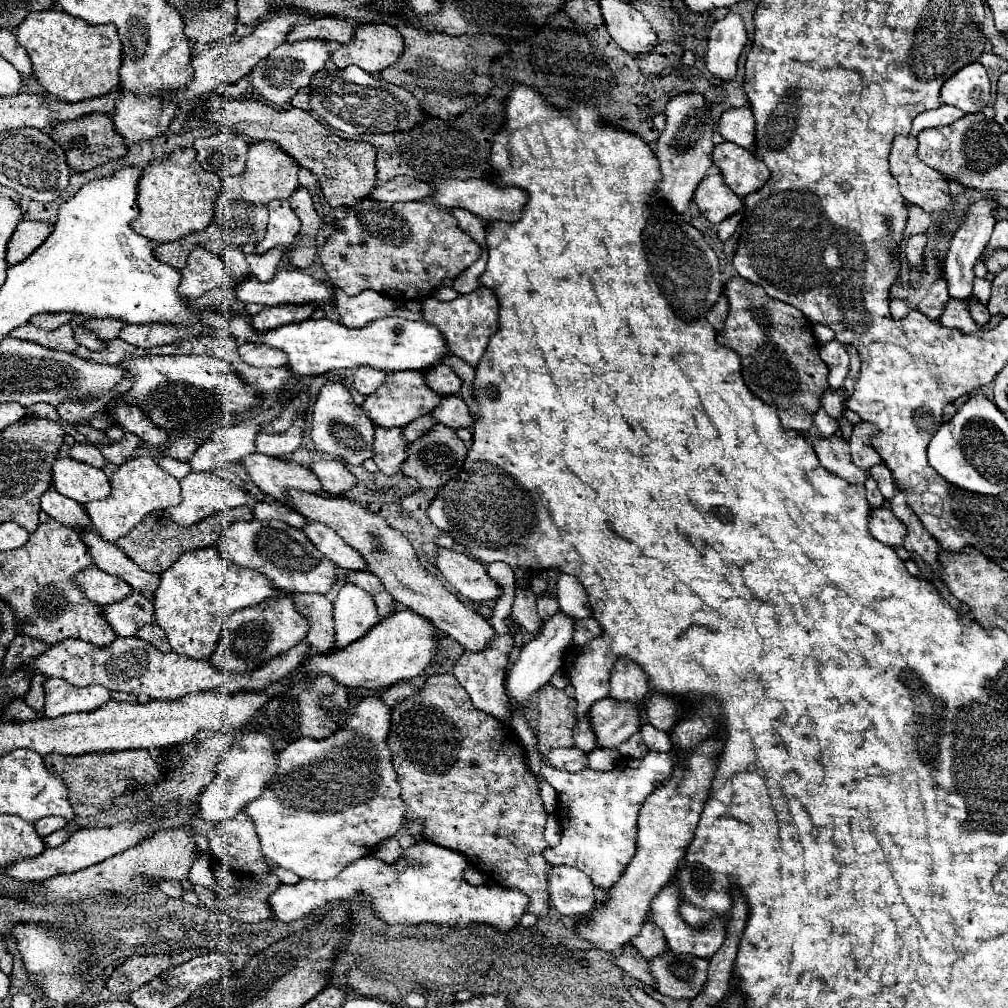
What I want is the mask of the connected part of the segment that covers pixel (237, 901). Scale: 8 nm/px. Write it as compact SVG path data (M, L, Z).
M245 810L231 820L223 820L215 824L211 830L207 830L207 838L209 838L209 848L213 852L211 870L221 886L221 890L217 890L215 896L223 906L229 908L227 916L231 916L237 922L249 922L249 924L271 918L267 898L273 892L273 888L279 886L281 880L271 872L271 866L261 854L257 832Z

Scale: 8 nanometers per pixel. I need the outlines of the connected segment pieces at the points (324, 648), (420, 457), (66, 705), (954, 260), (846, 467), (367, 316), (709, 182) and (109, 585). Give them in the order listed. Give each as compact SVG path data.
M291 594L295 608L309 622L307 642L313 646L313 652L329 652L333 648L333 604L327 596L321 594Z
M435 424L425 436L421 436L421 440L409 444L405 464L401 464L401 472L409 478L415 478L421 488L437 490L443 482L457 476L465 456L467 456L467 444L455 434L455 430L443 424Z
M47 678L45 690L45 714L51 718L69 712L91 712L111 700L111 692L103 686L77 688L61 678Z
M979 200L979 202L971 204L965 220L961 222L959 230L955 232L955 236L951 240L949 252L945 256L945 272L943 272L943 278L949 284L949 298L951 300L967 300L973 292L973 280L975 280L973 264L981 258L981 254L983 254L983 250L991 238L991 232L995 226L993 208L995 208L995 204L989 200Z
M805 434L805 438L813 444L817 458L821 460L821 466L827 468L831 474L851 482L851 484L865 484L867 472L857 468L851 462L849 456L849 442L843 436L817 436L817 434Z
M335 288L335 306L339 310L341 322L349 328L361 328L379 318L401 317L408 320L419 320L417 314L406 308L395 308L393 302L379 292L365 290L359 296L347 296L341 288Z
M721 174L705 176L693 196L699 212L705 214L709 222L719 224L721 220L733 216L743 208L743 200L731 192Z
M89 566L89 568L81 570L73 578L73 582L77 588L81 588L81 592L85 594L85 598L89 602L99 604L99 606L119 602L127 594L131 594L129 584L125 584L123 580L99 570L97 566Z

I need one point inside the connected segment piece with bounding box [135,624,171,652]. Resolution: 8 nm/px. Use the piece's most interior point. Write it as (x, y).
(153, 634)

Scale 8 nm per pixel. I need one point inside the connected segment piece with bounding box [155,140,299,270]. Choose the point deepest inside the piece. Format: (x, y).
(240, 216)

